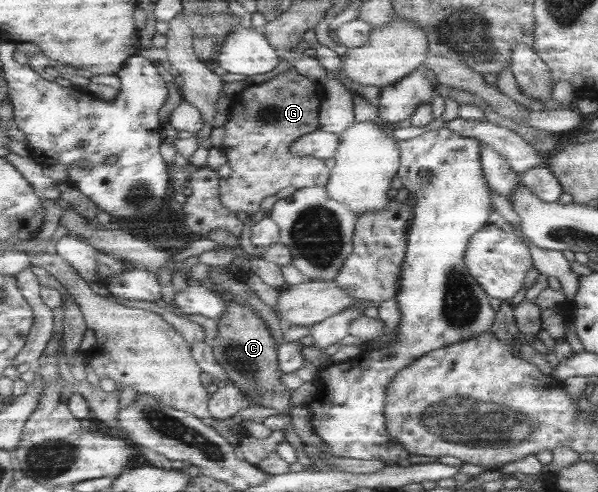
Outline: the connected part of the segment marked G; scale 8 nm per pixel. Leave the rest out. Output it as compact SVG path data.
M292 65L265 83L249 84L237 97L233 98L229 119L223 127L225 133L222 142L231 174L226 179L221 180L220 192L221 200L229 210L236 213L243 211L252 215L260 210L264 197L276 195L278 191L282 191L290 185L296 189L316 185L327 187L331 178L331 168L324 163L324 160L316 156L301 156L291 151L291 146L297 139L319 129L319 113L324 99L322 86L310 81L308 77L300 75L298 69Z

